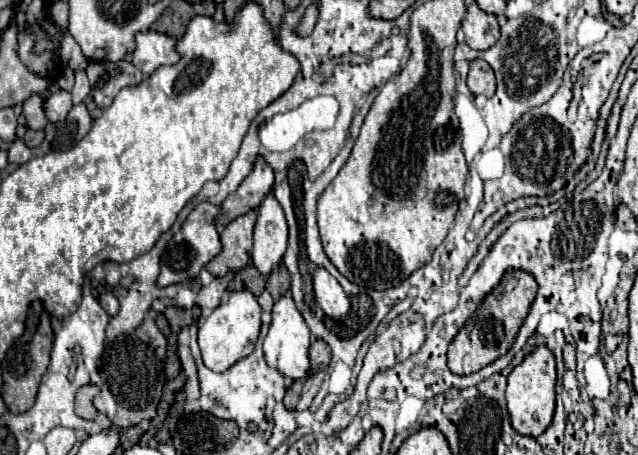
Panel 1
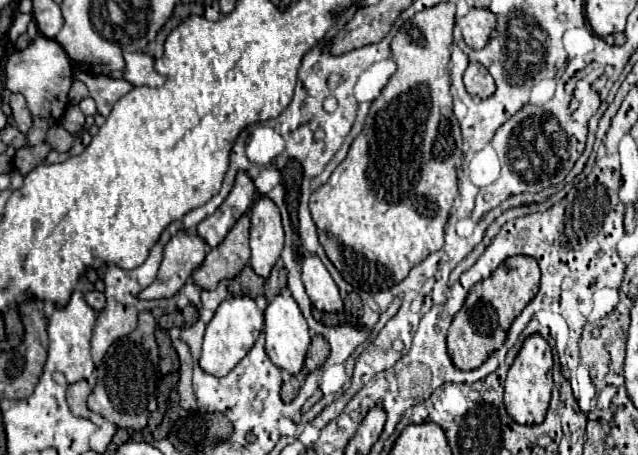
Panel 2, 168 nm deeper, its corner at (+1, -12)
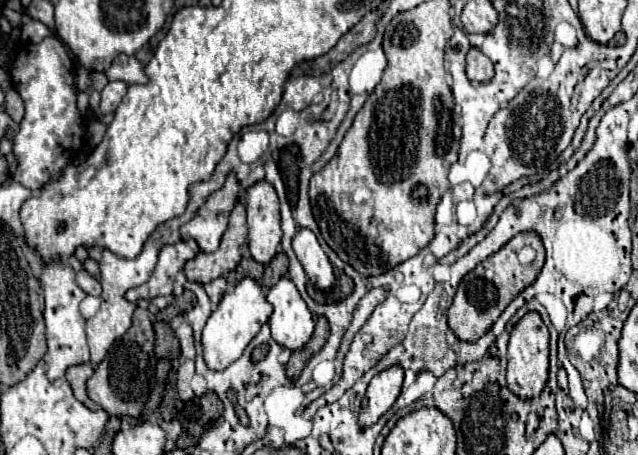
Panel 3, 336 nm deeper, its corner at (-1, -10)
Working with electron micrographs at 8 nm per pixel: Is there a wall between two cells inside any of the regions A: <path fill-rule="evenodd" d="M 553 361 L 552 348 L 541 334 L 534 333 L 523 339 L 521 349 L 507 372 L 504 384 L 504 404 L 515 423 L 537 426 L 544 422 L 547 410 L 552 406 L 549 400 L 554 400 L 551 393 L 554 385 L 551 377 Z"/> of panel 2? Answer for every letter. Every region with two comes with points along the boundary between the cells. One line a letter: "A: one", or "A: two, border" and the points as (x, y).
A: one

